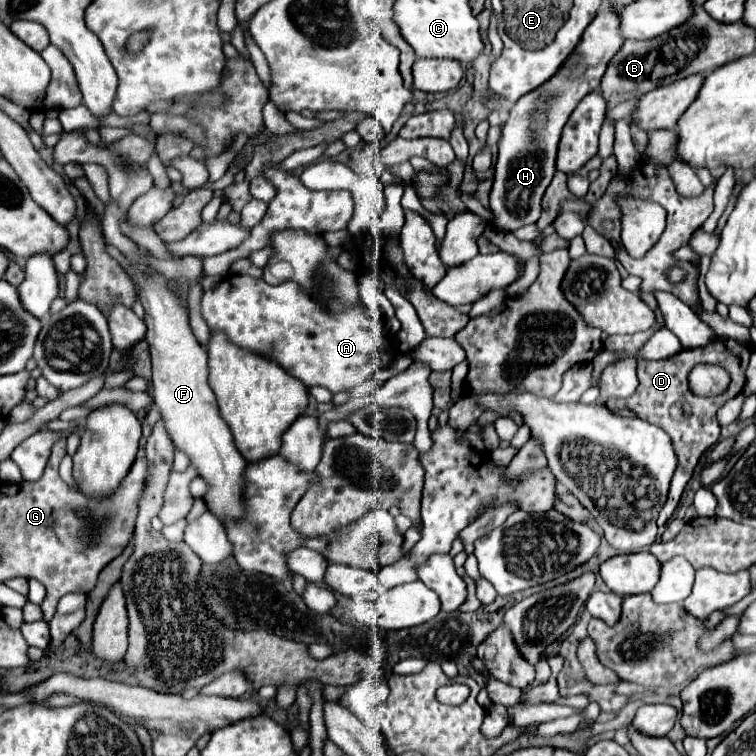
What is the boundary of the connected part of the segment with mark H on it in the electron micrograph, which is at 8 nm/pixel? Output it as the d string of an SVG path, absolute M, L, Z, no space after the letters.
M614 9L600 11L586 27L580 43L562 63L558 73L514 103L502 127L494 187L490 193L490 209L494 213L492 225L496 229L514 231L522 225L538 221L542 211L542 195L556 173L556 155L562 127L582 97L600 87L602 73L606 71L610 57L622 47L622 41L624 37L618 33L618 15Z

